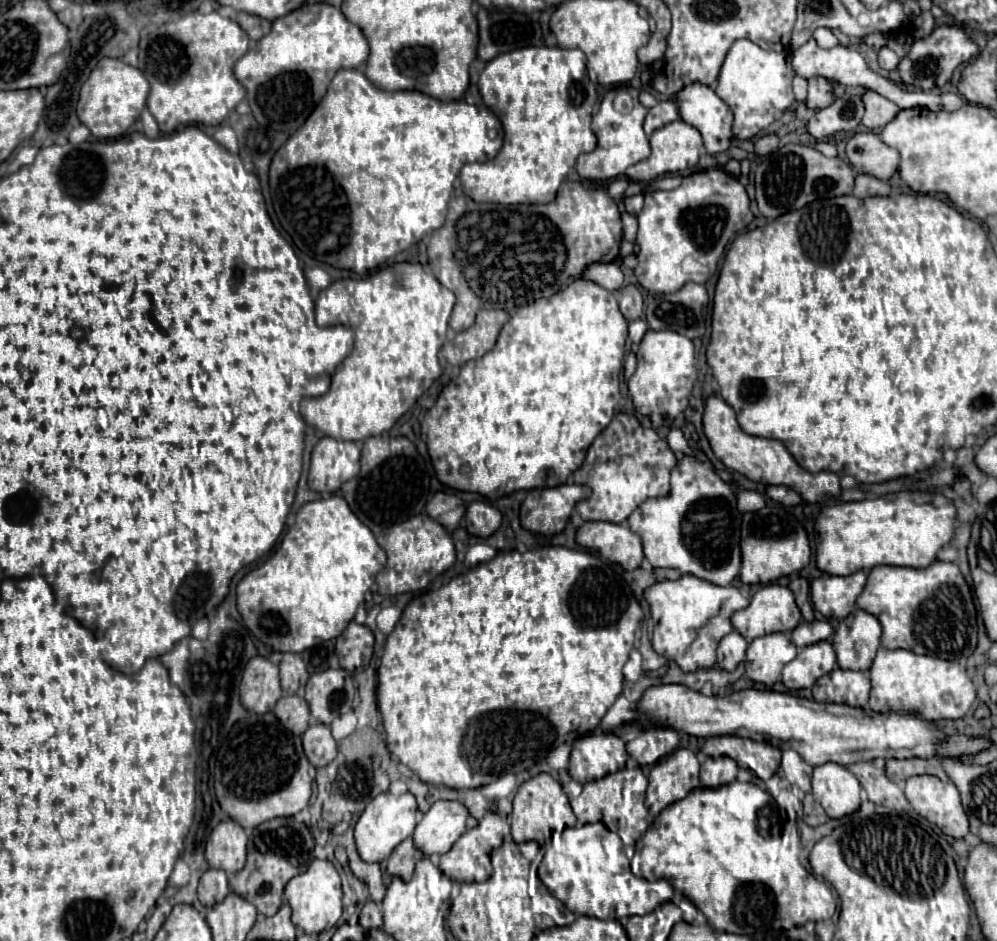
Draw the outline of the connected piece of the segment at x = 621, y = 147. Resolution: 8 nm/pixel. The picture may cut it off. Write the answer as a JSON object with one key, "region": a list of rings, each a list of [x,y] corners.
{"region":[[[613,90],[603,98],[599,112],[593,116],[593,132],[597,136],[597,148],[593,152],[581,154],[577,158],[577,172],[583,178],[589,180],[609,180],[609,178],[617,178],[621,176],[629,166],[649,158],[651,150],[649,150],[649,140],[643,132],[643,120],[645,120],[647,108],[635,100],[633,110],[629,114],[621,114],[613,108]]]}

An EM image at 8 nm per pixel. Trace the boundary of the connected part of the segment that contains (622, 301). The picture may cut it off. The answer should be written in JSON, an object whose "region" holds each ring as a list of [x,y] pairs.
{"region":[[[625,286],[619,296],[619,306],[627,322],[635,322],[643,316],[643,296],[637,286]]]}

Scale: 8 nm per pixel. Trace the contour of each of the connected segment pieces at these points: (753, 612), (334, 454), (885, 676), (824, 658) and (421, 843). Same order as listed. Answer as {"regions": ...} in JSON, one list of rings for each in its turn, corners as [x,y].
{"regions":[[[[767,584],[751,600],[745,610],[733,614],[733,628],[745,636],[747,642],[761,634],[791,632],[803,620],[795,596],[787,586]]],[[[321,438],[311,452],[311,476],[309,486],[317,492],[335,492],[347,480],[343,472],[335,470],[339,458],[339,442],[333,438]]],[[[879,648],[871,666],[871,686],[871,710],[917,710],[929,720],[959,720],[977,698],[971,678],[957,662],[919,656],[911,650]]],[[[817,642],[799,650],[797,658],[789,662],[783,670],[783,684],[789,690],[811,688],[821,676],[829,674],[835,668],[835,650],[831,642]]],[[[457,800],[435,802],[415,828],[415,846],[425,856],[445,854],[455,844],[455,840],[467,830],[467,818],[467,806]]]]}

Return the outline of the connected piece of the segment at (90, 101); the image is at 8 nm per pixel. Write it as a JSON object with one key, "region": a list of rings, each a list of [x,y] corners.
{"region":[[[103,58],[93,68],[93,74],[87,78],[85,86],[81,86],[77,116],[93,136],[119,138],[139,118],[141,110],[145,108],[147,94],[149,94],[149,82],[139,68],[129,66],[117,58]]]}

